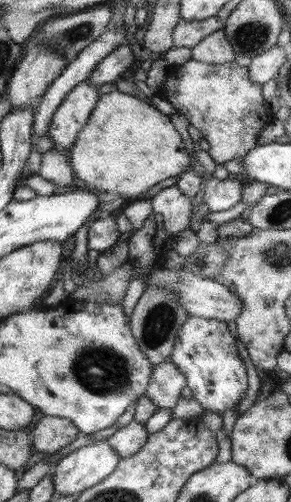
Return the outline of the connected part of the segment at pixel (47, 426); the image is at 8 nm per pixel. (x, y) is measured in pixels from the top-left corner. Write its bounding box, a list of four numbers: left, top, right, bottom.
[31,416,80,454]

